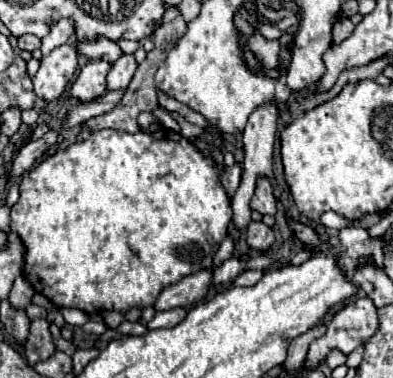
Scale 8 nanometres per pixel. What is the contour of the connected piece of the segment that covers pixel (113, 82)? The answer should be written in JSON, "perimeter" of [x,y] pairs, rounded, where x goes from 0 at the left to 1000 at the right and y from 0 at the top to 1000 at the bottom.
{"perimeter":[[[313,140],[288,172],[282,188],[272,198],[272,235],[293,241],[293,235],[318,235],[328,225],[328,214],[338,209],[338,193],[349,183],[349,161],[338,140]]]}

